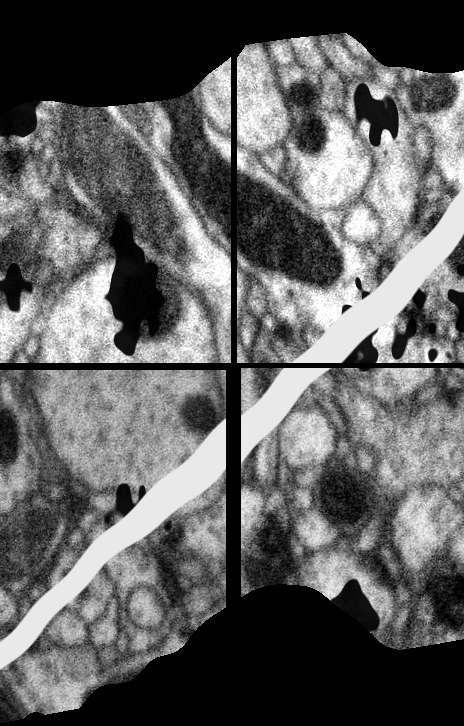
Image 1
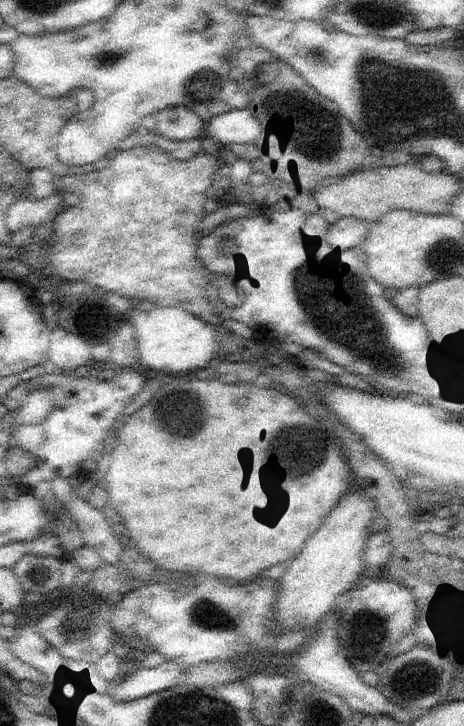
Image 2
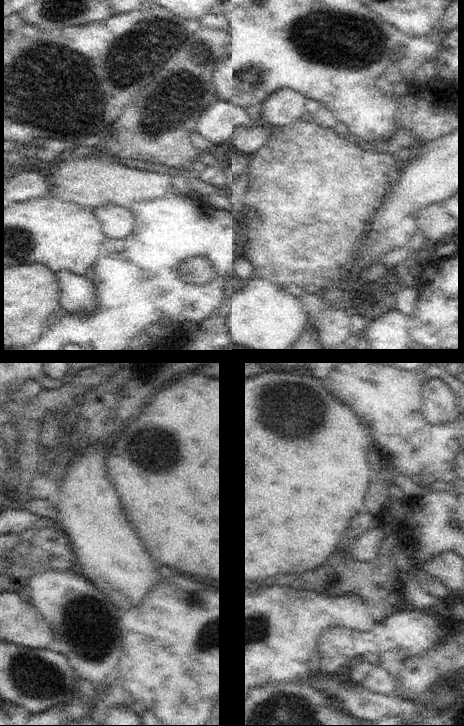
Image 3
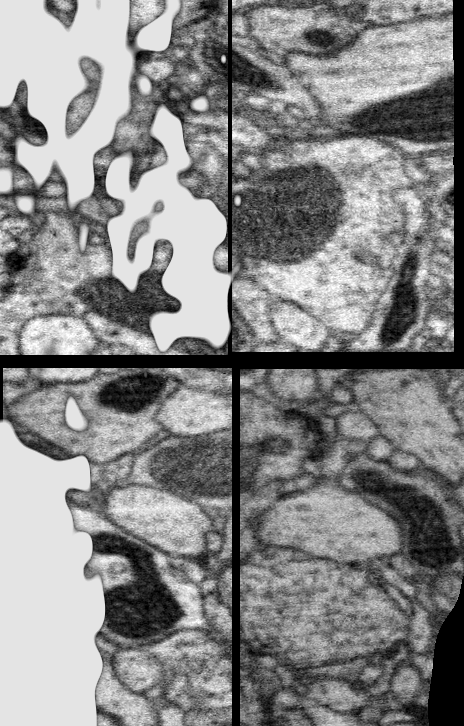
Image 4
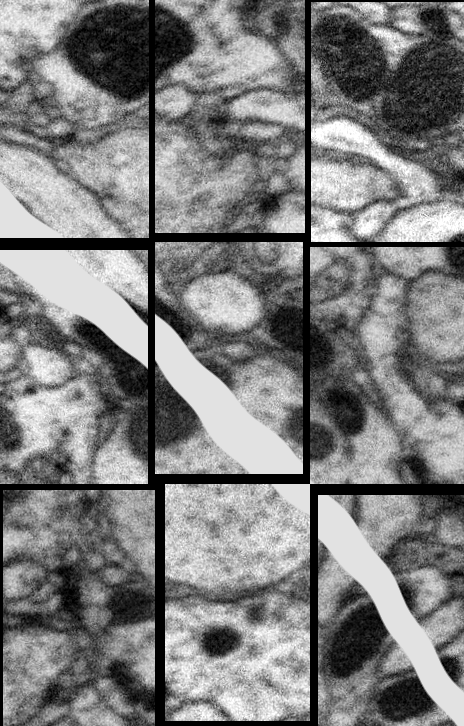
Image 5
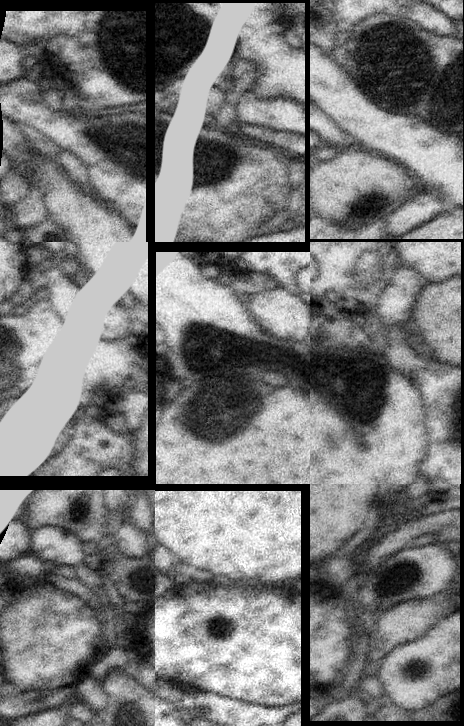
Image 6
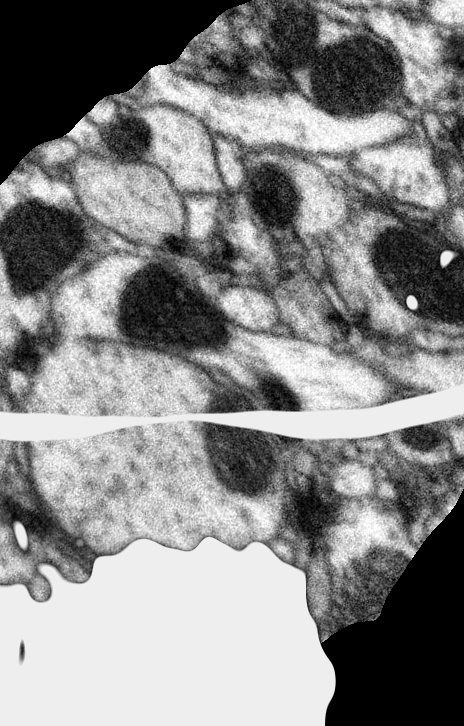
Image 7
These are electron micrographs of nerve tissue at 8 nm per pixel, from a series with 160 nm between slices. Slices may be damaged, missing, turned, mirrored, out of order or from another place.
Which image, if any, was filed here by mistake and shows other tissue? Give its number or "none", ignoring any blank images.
4

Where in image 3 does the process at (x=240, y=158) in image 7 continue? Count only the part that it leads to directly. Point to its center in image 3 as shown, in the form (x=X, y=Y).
(x=116, y=222)

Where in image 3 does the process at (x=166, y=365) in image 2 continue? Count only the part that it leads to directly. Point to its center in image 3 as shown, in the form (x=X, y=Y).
(x=263, y=316)

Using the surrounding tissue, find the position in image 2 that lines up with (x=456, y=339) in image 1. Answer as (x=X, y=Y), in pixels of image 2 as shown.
(x=240, y=176)

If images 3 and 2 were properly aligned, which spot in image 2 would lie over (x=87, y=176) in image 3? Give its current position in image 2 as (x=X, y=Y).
(x=379, y=189)

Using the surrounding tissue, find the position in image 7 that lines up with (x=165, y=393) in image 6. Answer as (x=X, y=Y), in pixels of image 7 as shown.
(x=288, y=480)

